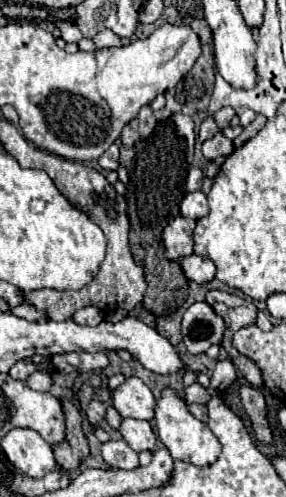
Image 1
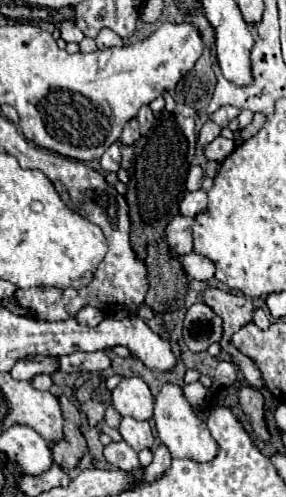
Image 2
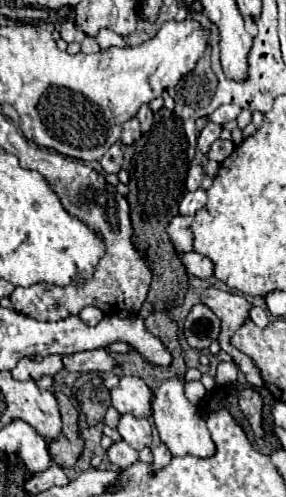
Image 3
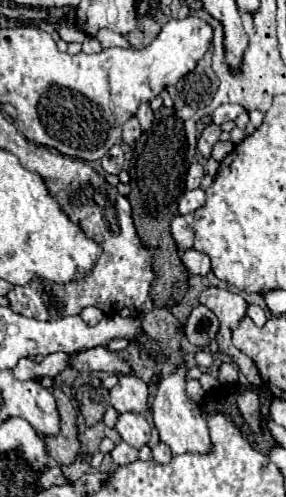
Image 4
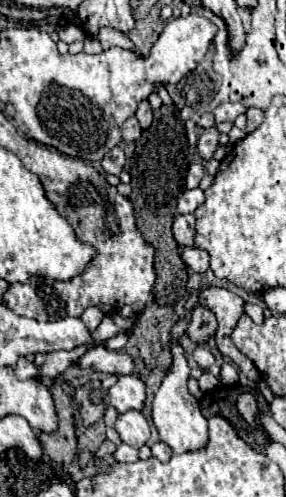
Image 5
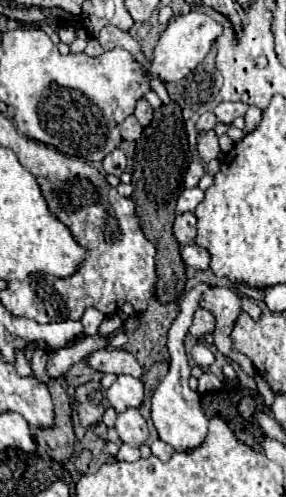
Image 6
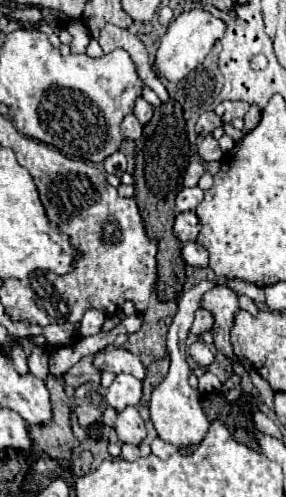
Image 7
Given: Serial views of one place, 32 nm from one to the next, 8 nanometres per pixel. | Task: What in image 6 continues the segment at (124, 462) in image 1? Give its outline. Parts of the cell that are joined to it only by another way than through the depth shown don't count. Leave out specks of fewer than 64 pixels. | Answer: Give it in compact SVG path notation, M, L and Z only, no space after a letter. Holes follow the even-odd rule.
M122 444L116 454L116 460L122 460L122 462L136 462L138 458L140 458L140 450L128 444Z

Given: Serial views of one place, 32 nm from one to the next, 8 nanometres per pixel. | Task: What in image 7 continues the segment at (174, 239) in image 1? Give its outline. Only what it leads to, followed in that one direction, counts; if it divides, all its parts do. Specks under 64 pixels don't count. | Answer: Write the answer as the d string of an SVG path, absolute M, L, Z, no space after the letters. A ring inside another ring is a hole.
M182 212L176 216L174 222L174 234L180 242L194 242L200 232L200 222L194 212Z

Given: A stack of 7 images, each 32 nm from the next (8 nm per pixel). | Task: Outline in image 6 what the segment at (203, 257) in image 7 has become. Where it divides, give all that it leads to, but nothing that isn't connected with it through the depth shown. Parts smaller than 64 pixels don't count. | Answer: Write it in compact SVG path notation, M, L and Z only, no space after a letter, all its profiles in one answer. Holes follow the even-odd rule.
M192 244L192 246L184 246L182 248L182 260L186 262L186 266L194 268L194 270L206 270L210 264L210 256L208 250Z

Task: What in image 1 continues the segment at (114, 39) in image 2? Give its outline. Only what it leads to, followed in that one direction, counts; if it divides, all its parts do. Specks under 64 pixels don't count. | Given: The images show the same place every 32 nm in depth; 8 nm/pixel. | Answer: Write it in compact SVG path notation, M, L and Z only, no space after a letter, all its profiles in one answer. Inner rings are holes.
M102 30L102 32L98 32L92 40L94 40L96 48L104 48L104 46L122 46L120 38L118 38L112 30Z

